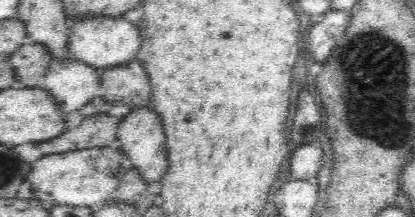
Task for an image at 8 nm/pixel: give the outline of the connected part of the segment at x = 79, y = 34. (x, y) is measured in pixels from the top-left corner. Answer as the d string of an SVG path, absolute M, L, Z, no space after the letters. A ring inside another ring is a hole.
M97 16L87 18L87 20L79 18L79 20L70 23L68 59L79 61L99 73L134 62L140 46L139 28L135 28L124 16L119 18Z

